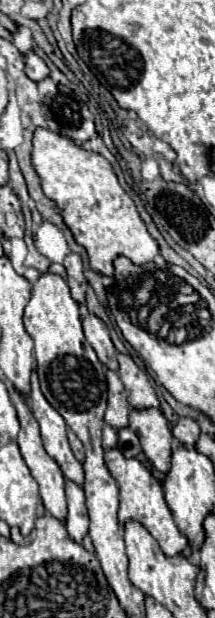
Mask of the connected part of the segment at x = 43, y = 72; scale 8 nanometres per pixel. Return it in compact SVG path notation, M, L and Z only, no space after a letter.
M29 51L29 53L25 55L25 73L27 73L29 79L41 81L43 77L49 75L49 69L47 69L45 61L43 61L35 51Z

